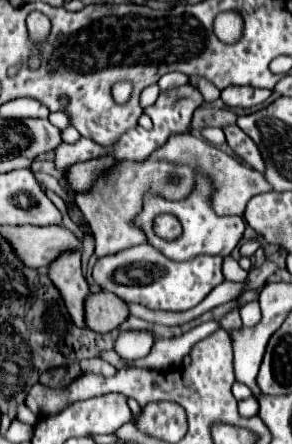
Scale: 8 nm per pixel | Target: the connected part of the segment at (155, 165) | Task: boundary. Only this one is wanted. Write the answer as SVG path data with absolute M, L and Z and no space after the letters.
M191 133L185 135L171 135L169 141L155 149L147 159L143 161L119 161L111 167L111 171L105 171L105 175L95 179L95 185L91 185L87 191L81 191L75 195L75 203L85 215L85 219L91 225L93 237L95 237L95 255L115 255L119 251L125 251L129 247L141 245L143 233L135 231L131 227L131 215L139 211L139 203L143 203L143 197L147 191L155 191L170 200L181 200L193 191L194 177L197 171L207 173L213 181L213 207L215 213L223 215L241 215L243 209L233 207L237 199L231 195L247 195L247 201L253 195L271 191L271 183L259 175L259 171L241 165L237 159L229 157L227 153L211 147L209 143L193 137Z

